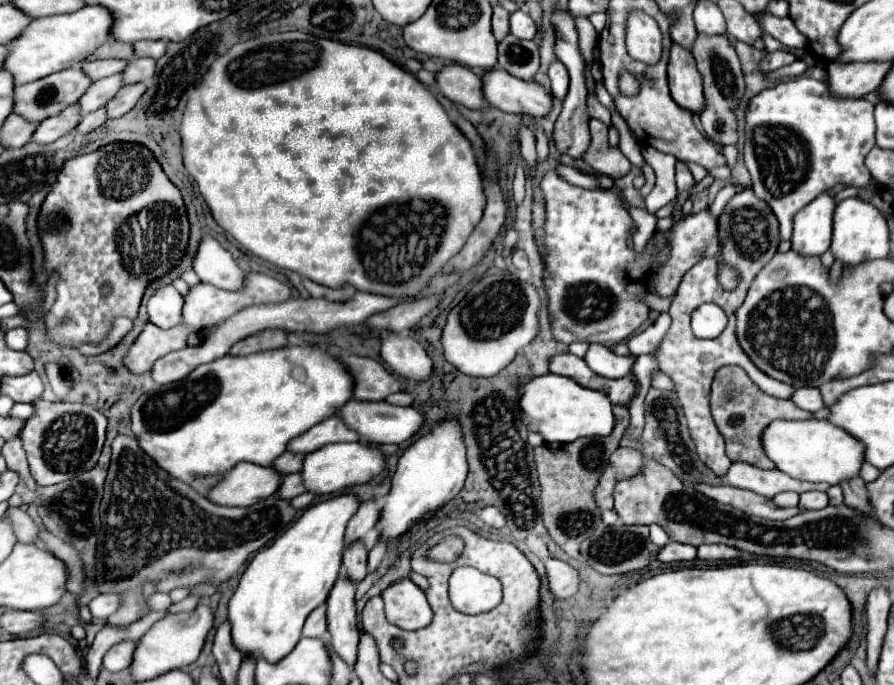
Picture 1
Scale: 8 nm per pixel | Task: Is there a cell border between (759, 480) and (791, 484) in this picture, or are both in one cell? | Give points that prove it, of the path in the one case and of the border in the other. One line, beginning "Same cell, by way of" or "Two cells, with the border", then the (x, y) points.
Same cell, by way of (779, 487)

